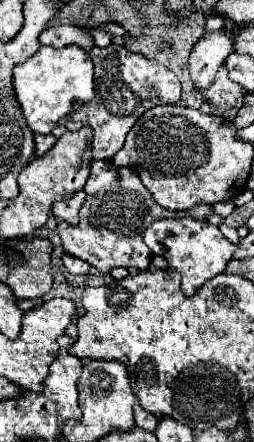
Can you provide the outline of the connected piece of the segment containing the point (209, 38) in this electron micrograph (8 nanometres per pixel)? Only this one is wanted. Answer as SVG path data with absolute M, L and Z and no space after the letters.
M221 28L215 32L207 32L193 48L189 58L191 78L197 88L205 88L213 82L217 70L223 66L225 58L235 50L233 30Z

